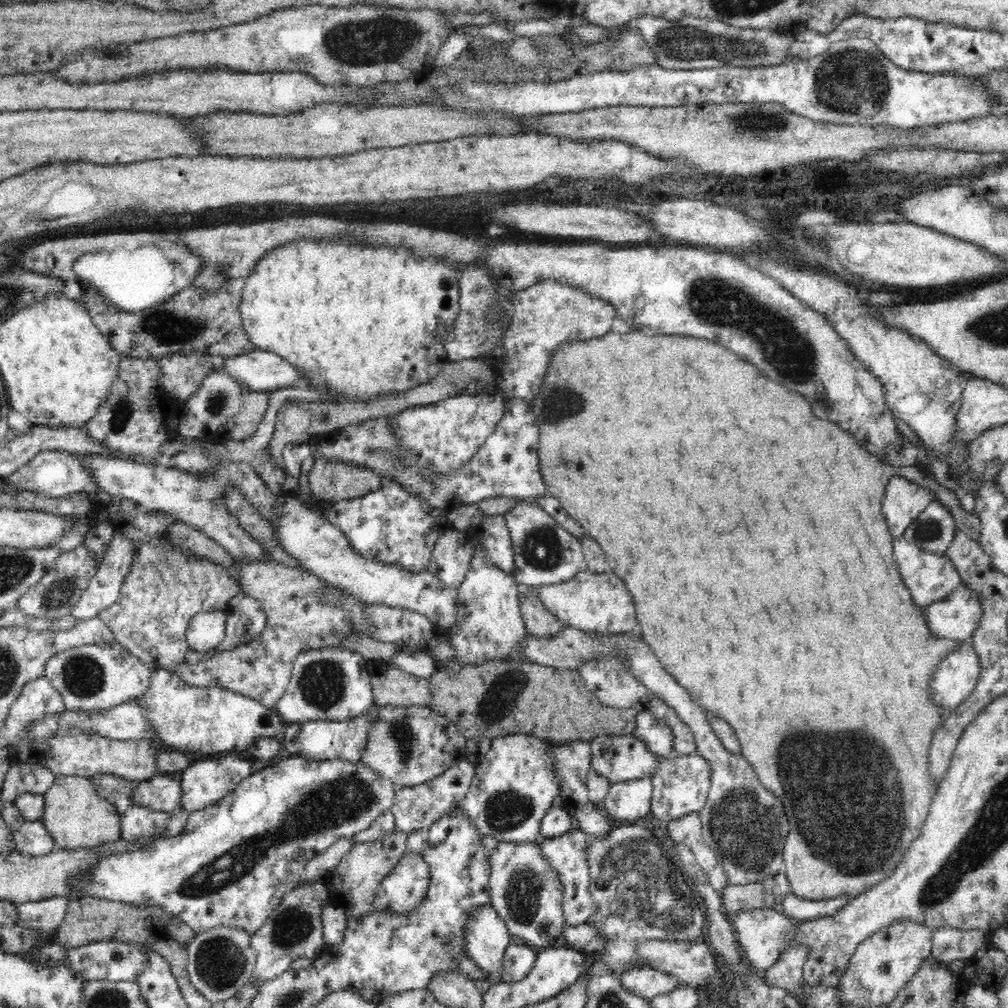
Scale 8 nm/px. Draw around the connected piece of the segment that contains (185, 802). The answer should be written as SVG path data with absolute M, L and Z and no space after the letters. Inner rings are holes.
M217 754L216 757L210 758L197 757L188 768L183 770L180 782L180 810L188 814L194 814L218 802L228 792L235 790L244 778L253 774L250 766L252 764L248 760L232 754Z

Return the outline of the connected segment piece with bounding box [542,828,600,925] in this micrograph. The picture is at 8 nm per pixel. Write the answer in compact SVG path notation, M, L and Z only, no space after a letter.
M580 828L573 829L555 838L543 840L544 855L552 861L552 864L559 870L564 885L564 917L566 925L576 925L590 922L600 912L599 904L594 900L591 893L592 875L590 864L590 849L595 840L591 835Z

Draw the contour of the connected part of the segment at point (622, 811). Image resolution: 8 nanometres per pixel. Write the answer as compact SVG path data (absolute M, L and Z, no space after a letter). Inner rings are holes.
M642 778L635 781L621 781L612 784L604 805L614 819L636 822L652 812L654 786L652 779Z

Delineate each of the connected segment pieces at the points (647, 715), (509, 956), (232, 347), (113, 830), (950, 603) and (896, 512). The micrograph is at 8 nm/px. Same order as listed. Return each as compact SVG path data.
M650 709L639 711L633 734L636 738L642 738L656 754L667 756L674 753L675 734L672 727L665 720L656 718Z
M529 944L508 946L505 956L505 981L524 980L531 973L538 958L539 950Z
M232 279L220 290L214 292L214 294L206 294L206 296L201 296L194 287L188 286L174 294L169 300L157 303L154 308L140 310L138 314L124 314L122 310L118 310L118 314L116 314L116 308L112 304L108 304L104 295L100 292L91 291L84 304L88 311L90 311L96 327L111 340L114 349L120 356L132 354L138 358L152 357L159 359L160 357L178 352L178 350L190 352L190 350L196 349L208 354L220 355L226 359L231 359L258 350L252 343L248 332L244 329L243 319L241 318L240 306L244 284L245 279Z
M58 775L50 790L43 795L46 798L46 814L42 822L56 841L56 850L91 853L104 846L115 846L122 842L122 815L114 803L97 794L96 786L90 777L76 775Z
M960 583L945 599L933 602L921 610L934 639L961 641L974 632L982 612L976 593L964 583Z
M894 475L882 502L882 512L894 538L902 539L906 529L918 518L935 496L907 478Z

